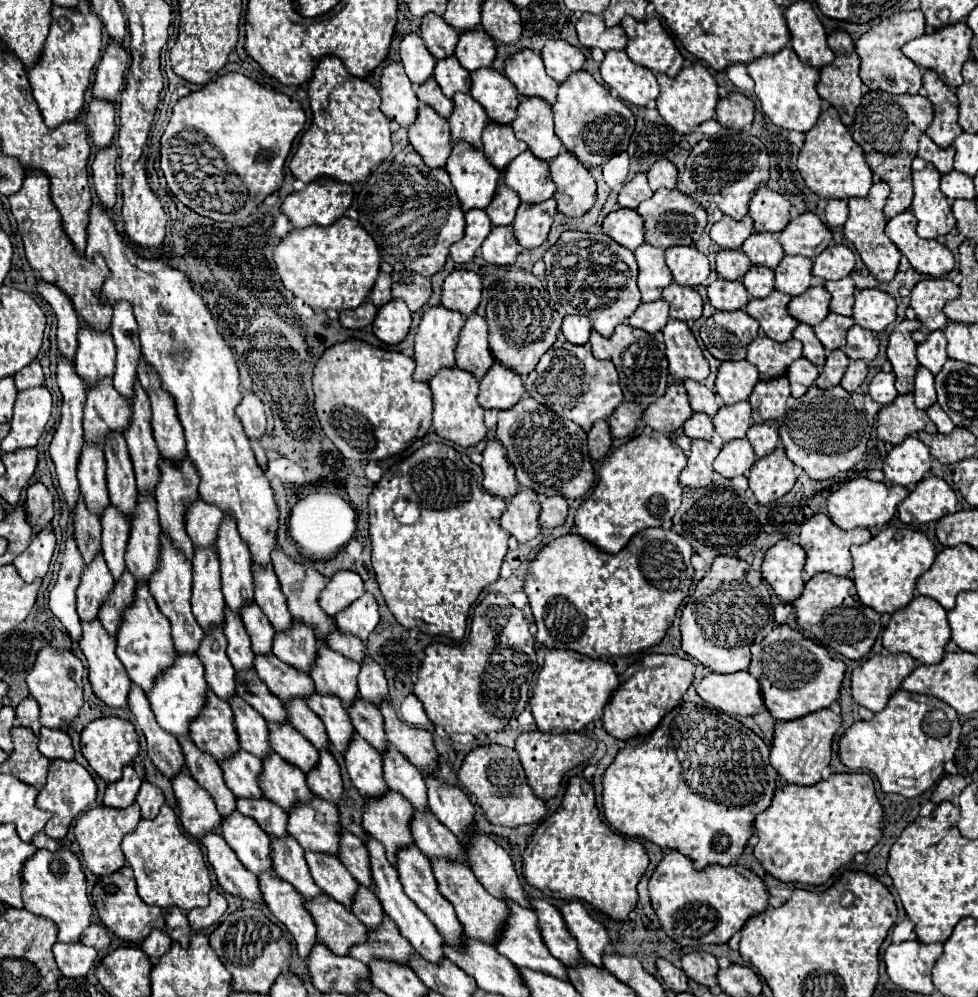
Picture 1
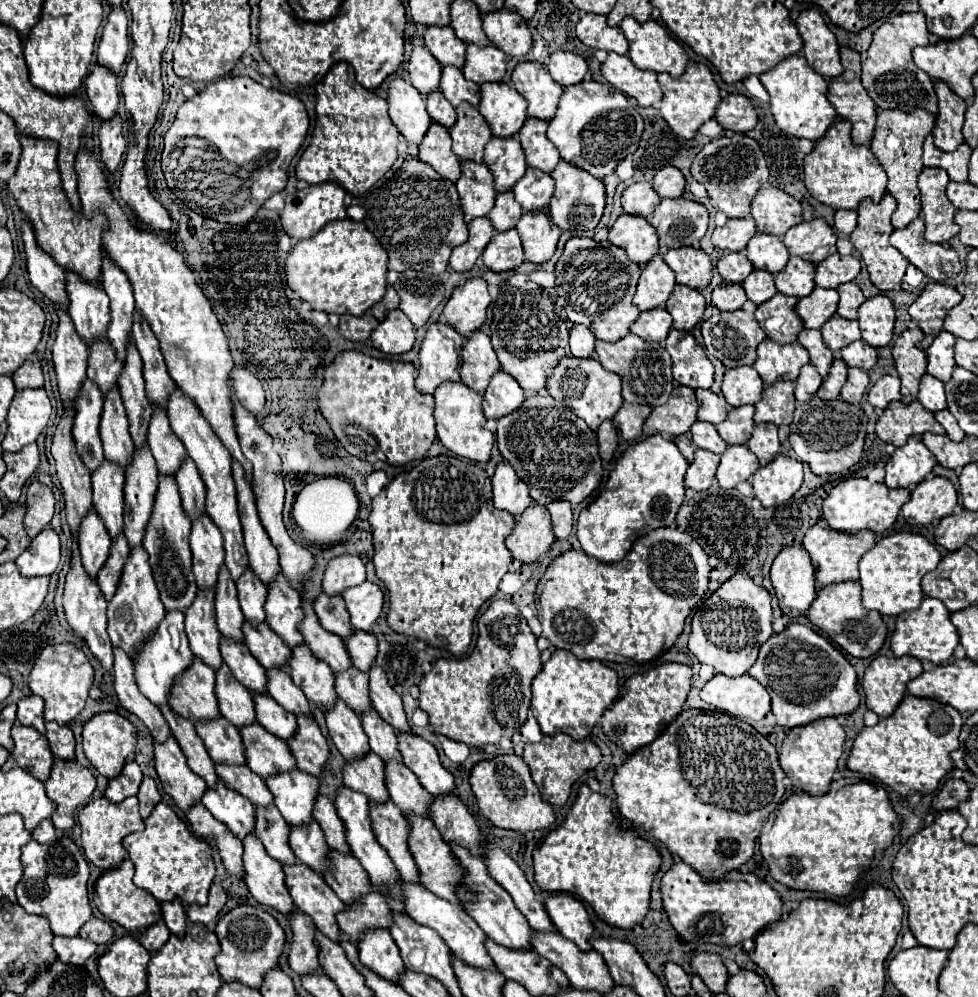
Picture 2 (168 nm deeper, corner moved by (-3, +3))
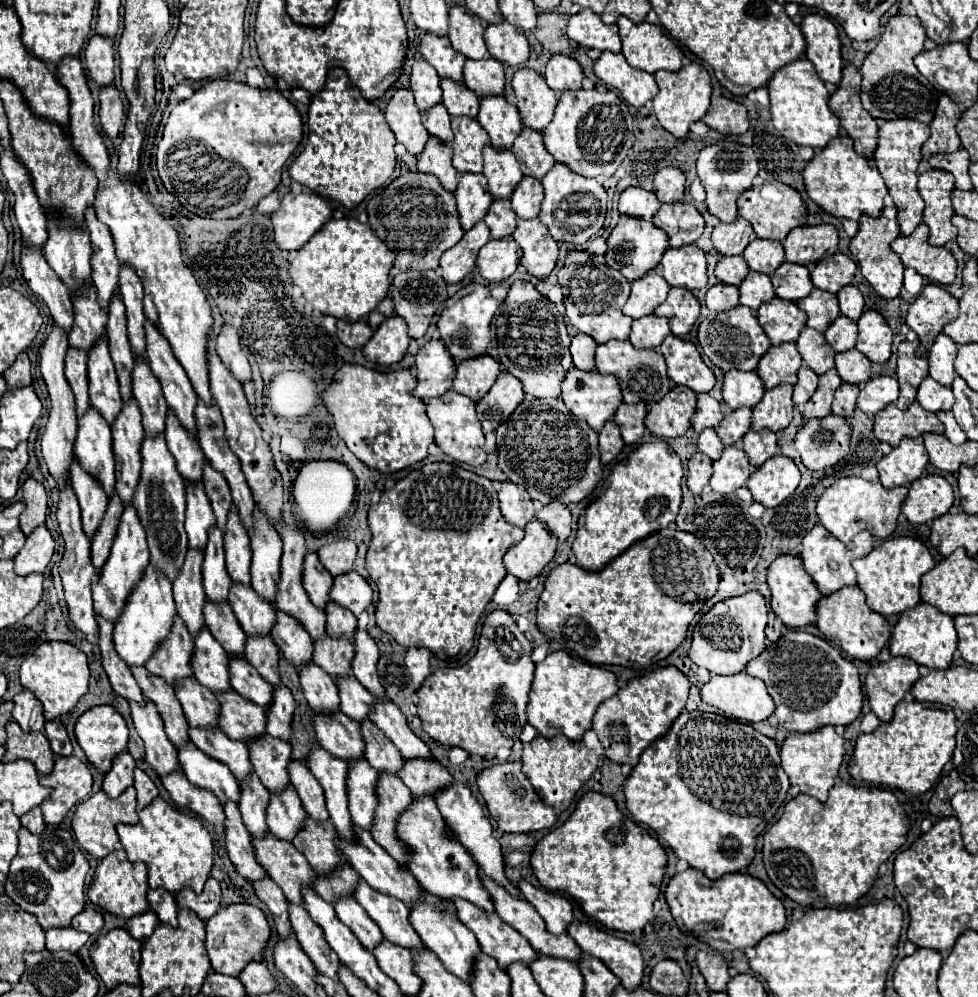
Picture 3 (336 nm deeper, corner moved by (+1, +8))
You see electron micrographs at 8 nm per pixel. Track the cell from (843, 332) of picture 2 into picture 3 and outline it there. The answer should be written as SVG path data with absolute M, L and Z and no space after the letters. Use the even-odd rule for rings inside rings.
M839 317L835 323L831 323L831 327L825 331L825 339L827 343L837 351L843 353L847 349L855 347L857 341L857 323L847 319L847 317Z

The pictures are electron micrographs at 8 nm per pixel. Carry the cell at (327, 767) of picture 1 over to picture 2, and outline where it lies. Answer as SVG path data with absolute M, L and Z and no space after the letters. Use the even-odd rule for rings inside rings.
M297 716L297 724L297 734L287 742L293 756L297 758L297 768L315 778L321 778L331 758L327 740L315 720L307 716Z

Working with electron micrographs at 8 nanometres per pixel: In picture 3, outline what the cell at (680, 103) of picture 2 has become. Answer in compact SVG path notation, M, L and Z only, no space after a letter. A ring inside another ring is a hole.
M689 63L689 65L681 67L679 73L657 71L655 73L655 81L659 85L659 93L653 99L653 113L655 113L655 117L659 119L659 123L661 123L661 127L665 131L675 135L677 139L685 137L687 131L689 131L689 125L699 121L709 109L711 75L699 63Z

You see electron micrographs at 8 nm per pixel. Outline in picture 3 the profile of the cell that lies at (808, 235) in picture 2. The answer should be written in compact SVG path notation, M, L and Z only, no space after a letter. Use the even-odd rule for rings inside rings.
M833 225L795 227L783 241L785 261L809 265L831 257L837 251L837 229Z

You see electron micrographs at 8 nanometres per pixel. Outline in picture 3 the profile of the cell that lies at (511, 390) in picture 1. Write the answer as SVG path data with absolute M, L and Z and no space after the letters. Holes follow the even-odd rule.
M503 371L491 391L479 401L477 415L481 419L483 431L491 433L495 431L503 421L509 419L511 411L525 399L525 393L521 389L521 381L513 377L511 373Z

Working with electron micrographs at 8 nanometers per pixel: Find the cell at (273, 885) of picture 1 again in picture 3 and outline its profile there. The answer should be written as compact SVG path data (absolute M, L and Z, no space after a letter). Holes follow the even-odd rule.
M225 803L223 811L225 811L225 843L227 843L225 849L229 853L231 863L235 865L237 873L243 875L245 879L249 881L263 879L267 873L255 861L253 847L251 847L251 835L243 827L237 803Z

